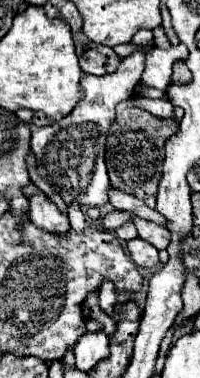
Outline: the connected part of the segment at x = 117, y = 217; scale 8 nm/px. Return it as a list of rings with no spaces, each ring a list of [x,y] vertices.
[[[113,210],[109,214],[103,216],[103,228],[107,230],[115,230],[119,226],[123,226],[125,222],[129,222],[134,218],[134,215],[131,212]]]

